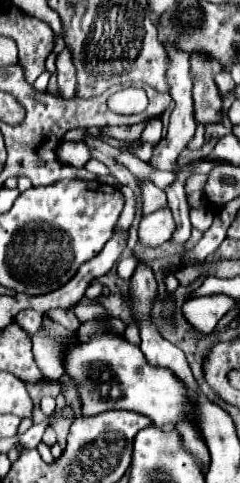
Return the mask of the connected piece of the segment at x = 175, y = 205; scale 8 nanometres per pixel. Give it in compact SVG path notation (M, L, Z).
M182 167L180 171L176 171L176 175L178 175L178 181L166 189L166 195L168 195L168 207L172 209L176 223L176 230L174 231L174 235L172 235L172 241L182 245L184 241L188 241L190 231L192 231L189 219L190 208L184 189L185 180L190 175L190 171L188 171L188 167Z

